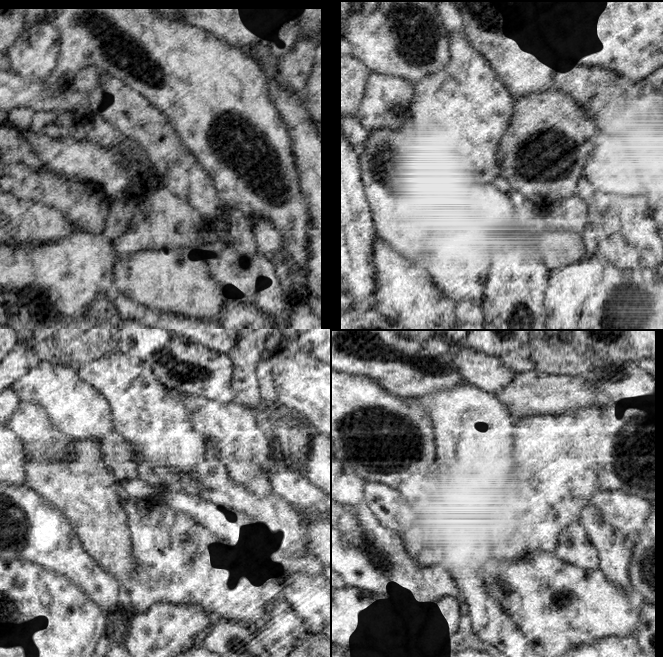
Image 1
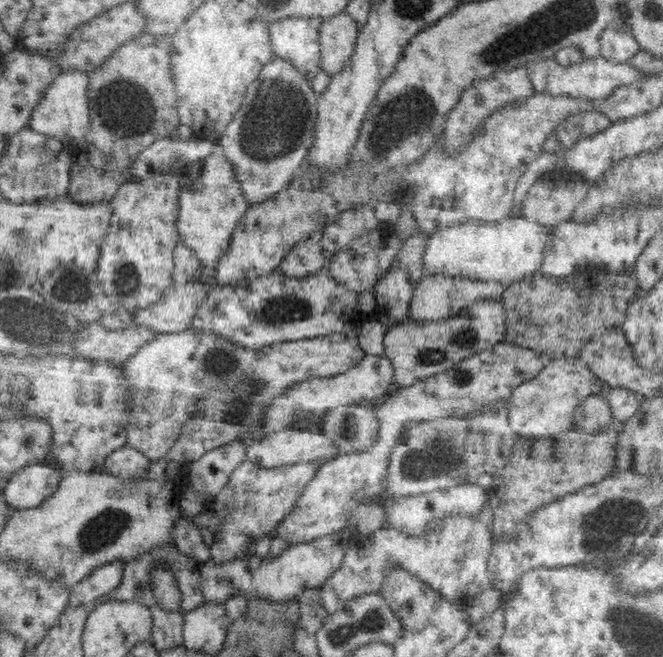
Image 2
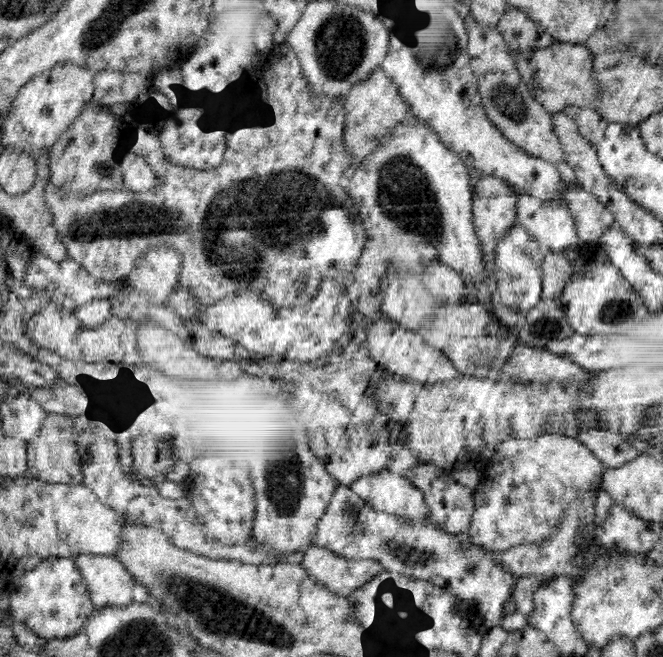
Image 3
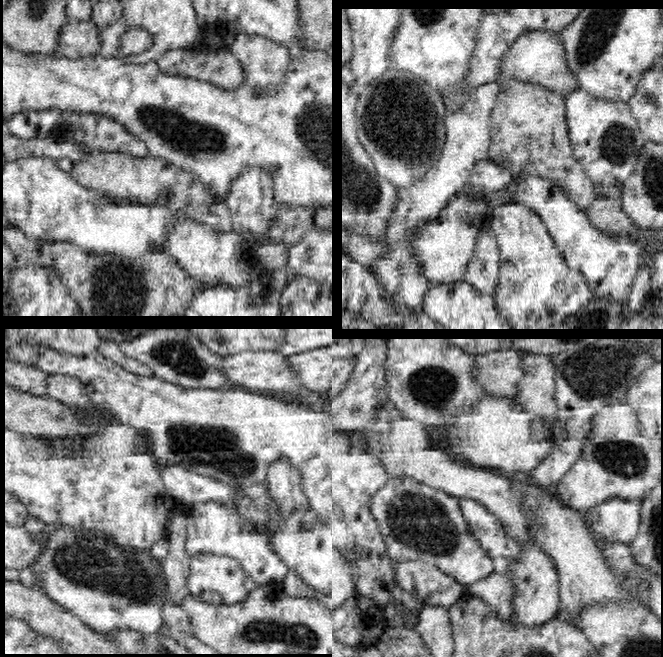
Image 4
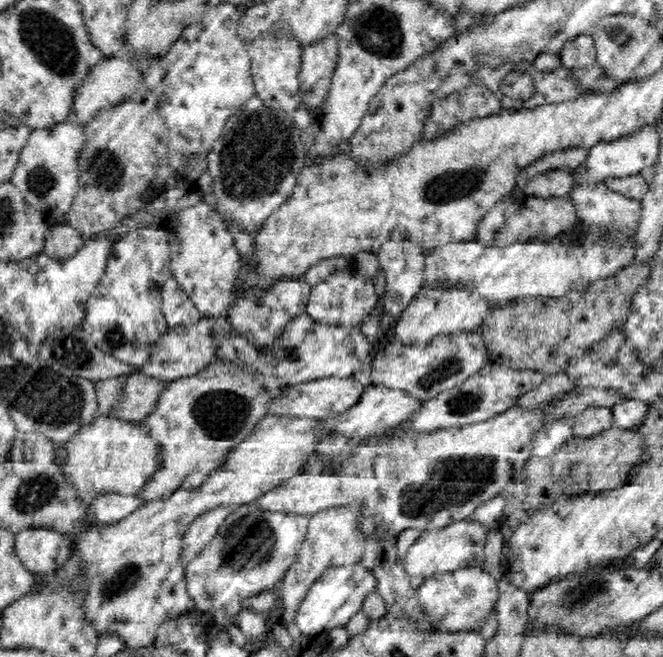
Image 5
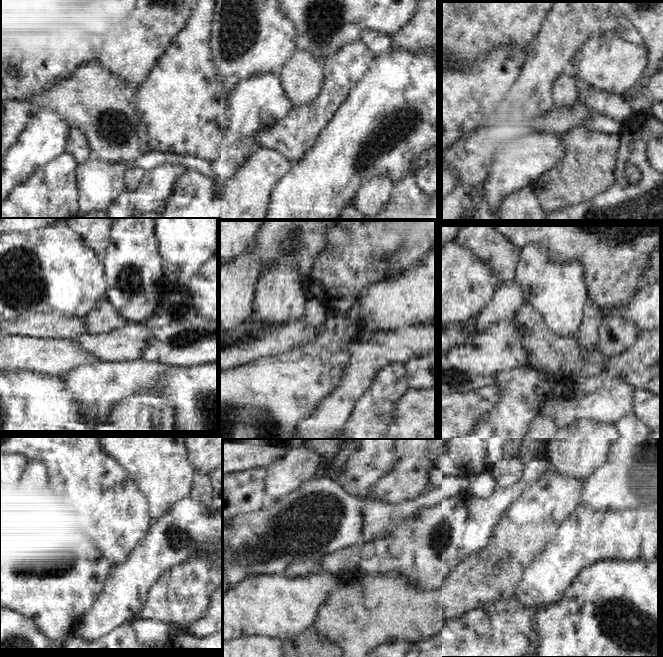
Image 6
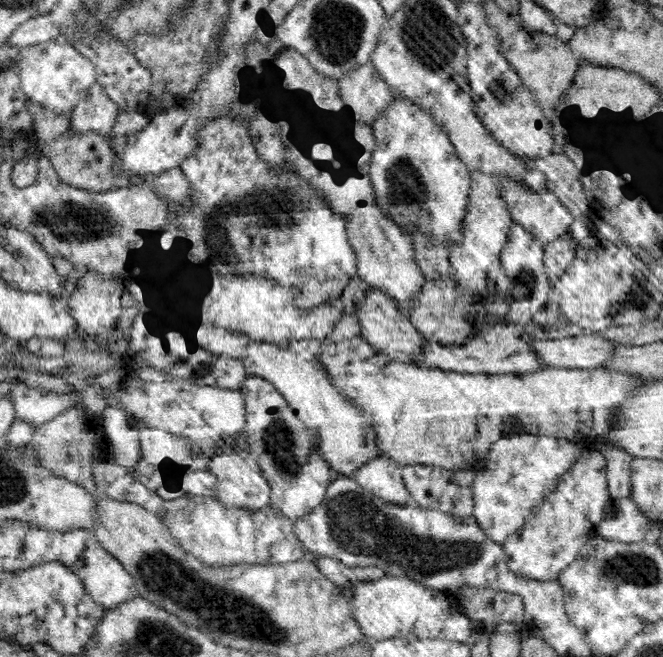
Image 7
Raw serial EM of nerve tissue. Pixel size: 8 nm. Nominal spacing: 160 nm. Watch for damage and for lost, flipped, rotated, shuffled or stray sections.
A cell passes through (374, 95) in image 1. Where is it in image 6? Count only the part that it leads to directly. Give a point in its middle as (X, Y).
(258, 100)

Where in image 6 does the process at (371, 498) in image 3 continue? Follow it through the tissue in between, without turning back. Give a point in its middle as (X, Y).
(298, 465)

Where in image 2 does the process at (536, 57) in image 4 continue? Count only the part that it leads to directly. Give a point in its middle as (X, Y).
(91, 45)

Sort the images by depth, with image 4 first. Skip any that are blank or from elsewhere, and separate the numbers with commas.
4, 5, 2, 1, 6, 7, 3

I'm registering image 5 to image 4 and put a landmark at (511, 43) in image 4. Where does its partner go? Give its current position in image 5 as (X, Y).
(146, 68)

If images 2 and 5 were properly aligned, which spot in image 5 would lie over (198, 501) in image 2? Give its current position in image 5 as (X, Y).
(209, 553)

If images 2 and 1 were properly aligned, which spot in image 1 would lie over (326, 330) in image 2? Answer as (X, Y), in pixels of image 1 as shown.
(308, 355)

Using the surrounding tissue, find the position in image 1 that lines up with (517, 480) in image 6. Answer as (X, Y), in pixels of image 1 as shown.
(107, 483)

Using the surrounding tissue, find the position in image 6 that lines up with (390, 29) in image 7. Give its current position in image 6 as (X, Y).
(265, 27)

